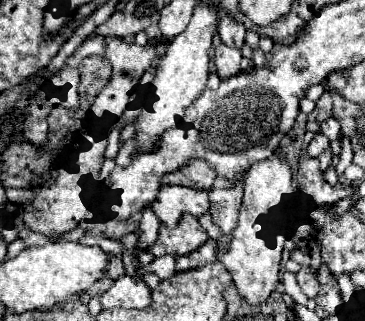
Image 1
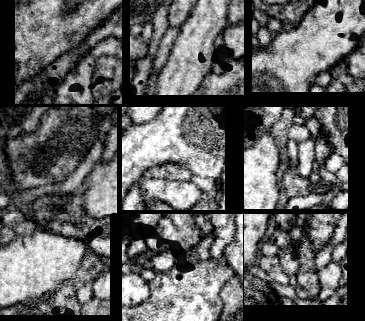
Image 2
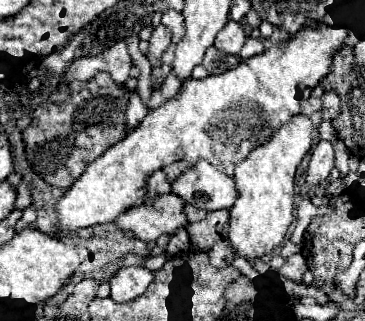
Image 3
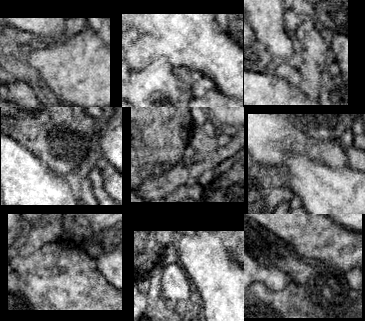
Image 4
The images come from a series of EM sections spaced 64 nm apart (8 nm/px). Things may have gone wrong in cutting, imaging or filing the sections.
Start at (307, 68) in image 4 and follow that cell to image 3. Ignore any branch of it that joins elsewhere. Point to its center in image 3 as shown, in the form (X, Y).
(162, 37)

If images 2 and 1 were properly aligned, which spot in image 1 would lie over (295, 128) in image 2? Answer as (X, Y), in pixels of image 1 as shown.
(313, 133)

